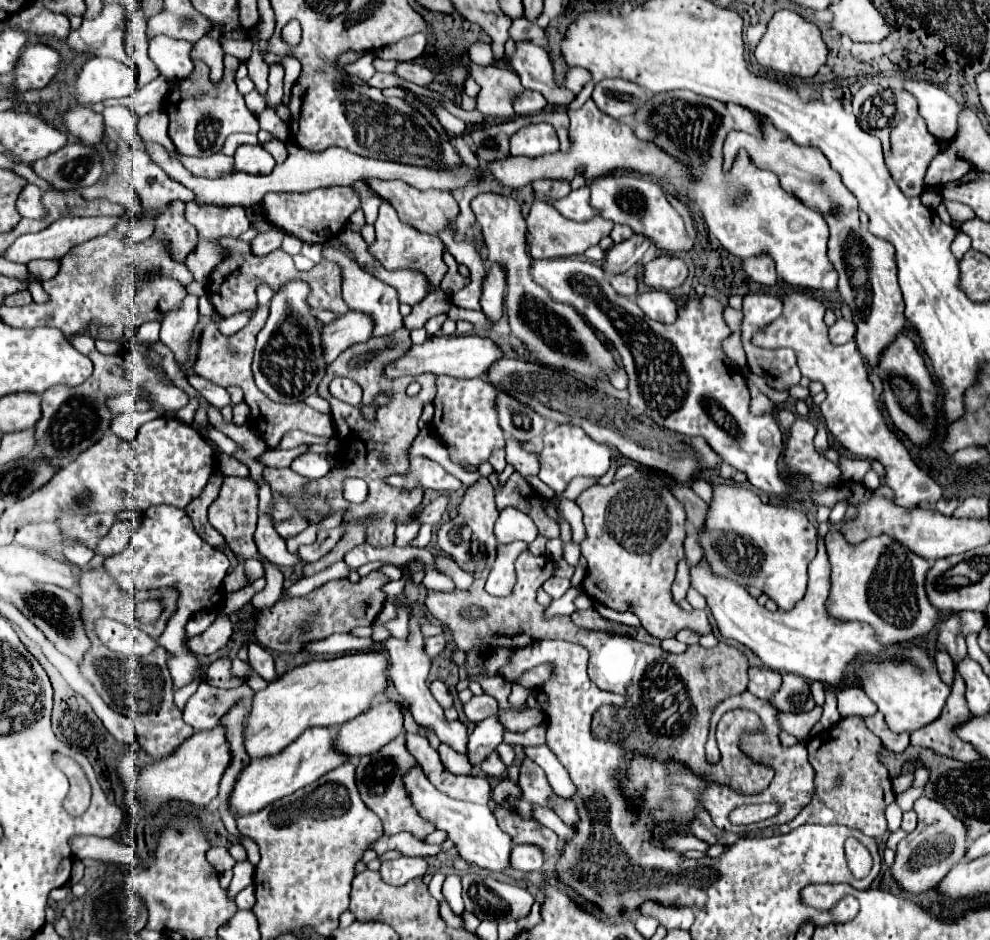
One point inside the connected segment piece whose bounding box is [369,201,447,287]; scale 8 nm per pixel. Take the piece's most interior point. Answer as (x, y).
(397, 246)

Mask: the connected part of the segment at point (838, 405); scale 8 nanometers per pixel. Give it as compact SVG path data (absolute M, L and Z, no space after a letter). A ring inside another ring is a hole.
M795 291L783 295L781 301L783 301L781 317L775 319L765 331L755 333L753 343L765 349L791 347L795 351L801 375L811 381L821 381L825 387L827 399L821 403L819 409L829 433L851 455L861 459L877 459L879 463L883 463L887 471L887 485L893 489L897 505L909 509L917 507L917 503L921 501L935 505L941 499L941 487L913 463L909 451L885 425L885 419L873 397L875 389L869 381L867 363L857 351L855 341L849 341L839 347L829 341L827 325L823 323L825 307L815 297Z

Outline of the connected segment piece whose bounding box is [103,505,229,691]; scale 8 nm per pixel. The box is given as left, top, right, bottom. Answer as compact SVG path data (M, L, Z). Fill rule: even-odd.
M157 505L145 511L143 519L137 523L137 529L127 549L119 555L105 559L103 567L109 575L115 577L119 585L123 583L121 587L129 593L137 593L143 589L159 589L165 585L171 585L179 591L177 611L169 619L167 629L157 639L157 643L169 653L167 667L173 679L173 691L179 691L181 687L189 685L197 675L199 661L197 655L193 655L193 651L185 647L185 625L195 613L217 609L215 605L223 599L221 583L227 575L229 559L221 549L210 546L199 537L185 509Z

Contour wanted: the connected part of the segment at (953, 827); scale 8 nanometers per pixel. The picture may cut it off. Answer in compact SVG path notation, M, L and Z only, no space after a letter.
M919 797L915 801L915 811L919 815L919 823L913 833L899 841L897 857L891 871L905 891L921 893L941 883L941 879L951 871L951 867L965 857L967 831L961 819L957 819L949 809L941 807L941 803L935 803L929 797Z

